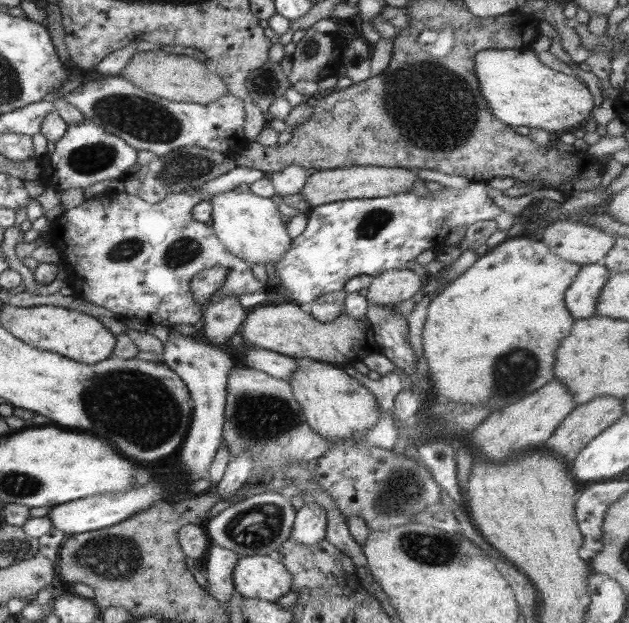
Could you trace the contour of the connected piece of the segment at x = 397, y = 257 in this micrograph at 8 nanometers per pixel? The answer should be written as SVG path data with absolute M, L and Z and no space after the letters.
M470 181L463 190L445 187L426 197L406 192L311 208L307 212L306 229L293 240L283 258L274 263L280 283L287 289L279 301L305 306L327 293L342 290L346 282L357 275L376 277L385 271L406 269L420 253L438 250L444 243L453 242L454 230L462 225L467 228L477 221L496 221L500 231L508 231L520 217L498 207L487 191L487 182Z

